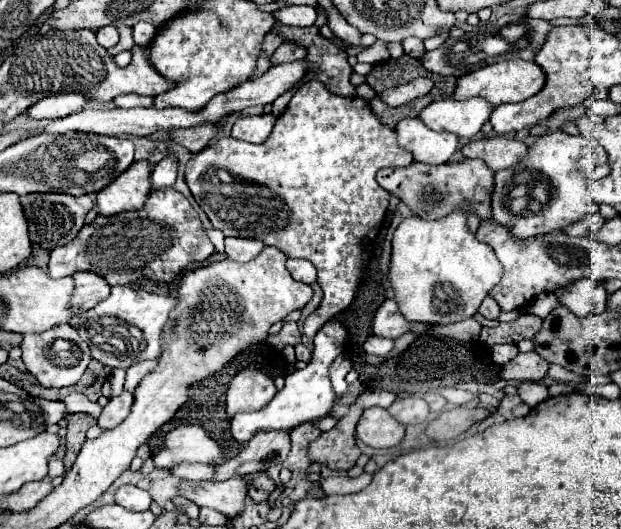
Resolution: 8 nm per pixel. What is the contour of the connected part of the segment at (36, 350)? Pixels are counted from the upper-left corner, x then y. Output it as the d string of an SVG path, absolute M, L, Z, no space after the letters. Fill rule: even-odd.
M68 325L54 327L52 331L40 335L24 335L22 339L22 361L26 369L38 379L44 387L68 387L74 385L90 363L90 347L86 341L80 339L78 331Z

